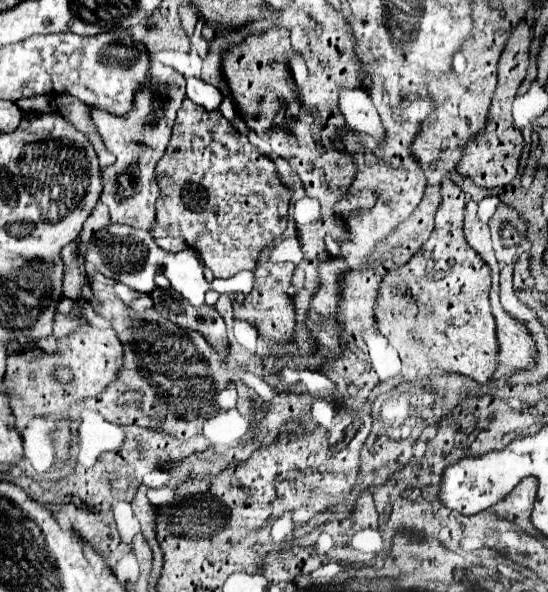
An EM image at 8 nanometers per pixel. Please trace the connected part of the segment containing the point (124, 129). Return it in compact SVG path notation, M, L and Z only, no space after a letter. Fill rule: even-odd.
M159 62L151 64L151 76L147 80L147 92L139 92L135 98L135 112L131 116L109 116L109 112L91 110L91 118L103 138L105 148L117 158L113 166L105 168L103 174L103 192L101 202L109 208L113 224L127 224L133 228L141 228L151 232L155 224L155 200L159 196L159 188L155 184L155 164L163 156L167 148L167 140L171 138L173 120L177 110L185 100L185 78ZM149 122L149 134L141 138L139 144L131 144L127 140L129 130L139 130L141 124Z

